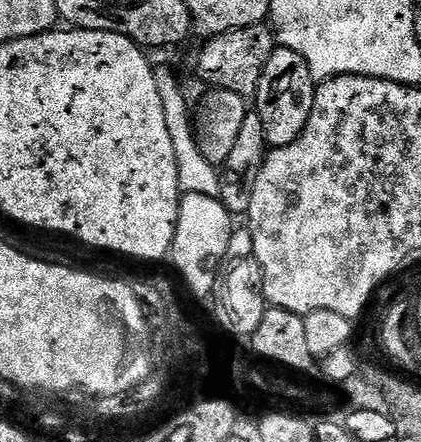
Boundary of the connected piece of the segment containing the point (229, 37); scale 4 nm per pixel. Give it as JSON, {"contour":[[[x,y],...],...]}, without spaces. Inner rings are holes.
{"contour":[[[264,23],[220,33],[217,37],[207,38],[203,44],[196,57],[196,73],[205,81],[205,86],[229,89],[234,91],[234,95],[242,95],[245,99],[255,98],[266,59],[270,59],[278,47],[275,32]]]}

